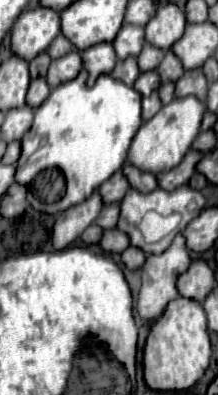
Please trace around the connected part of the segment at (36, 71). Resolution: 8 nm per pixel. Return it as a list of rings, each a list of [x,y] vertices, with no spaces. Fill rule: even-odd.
[[[41,53],[41,55],[37,55],[33,61],[29,61],[29,73],[31,73],[31,79],[45,77],[49,63],[51,63],[51,57],[49,57],[47,53]]]

